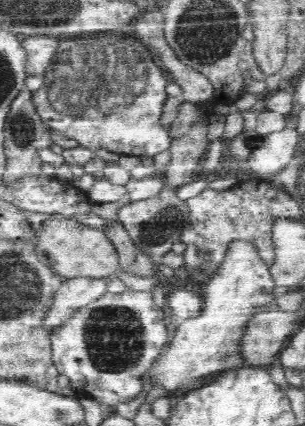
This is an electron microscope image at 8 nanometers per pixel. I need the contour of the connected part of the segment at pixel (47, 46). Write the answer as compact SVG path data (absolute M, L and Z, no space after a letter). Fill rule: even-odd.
M29 36L22 42L27 52L25 71L32 76L44 75L58 50L58 40L48 36Z

